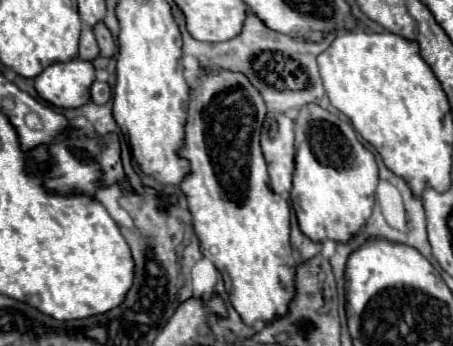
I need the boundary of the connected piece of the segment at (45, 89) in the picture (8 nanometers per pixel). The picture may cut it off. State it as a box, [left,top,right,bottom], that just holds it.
[33,60,95,108]

